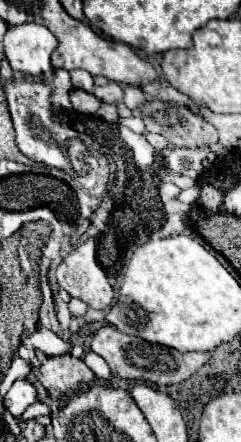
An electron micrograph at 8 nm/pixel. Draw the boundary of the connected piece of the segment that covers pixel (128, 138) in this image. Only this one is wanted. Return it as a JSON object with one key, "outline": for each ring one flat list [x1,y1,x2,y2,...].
{"outline":[[119,127,119,135,121,135,121,139,133,149,133,155,135,155,137,165,149,167,149,165,153,163,155,149,147,143,145,135,137,135,137,133,133,133,133,131,127,129,127,127]]}

